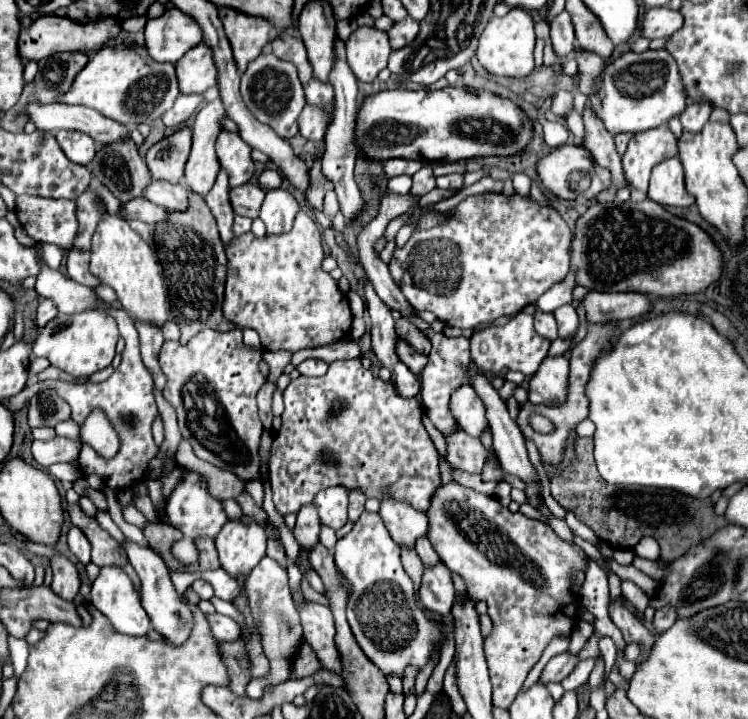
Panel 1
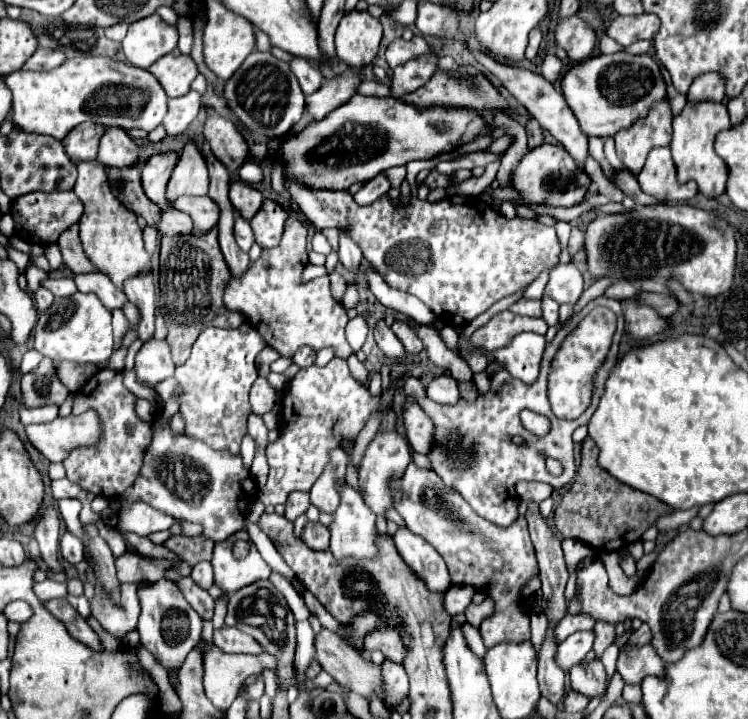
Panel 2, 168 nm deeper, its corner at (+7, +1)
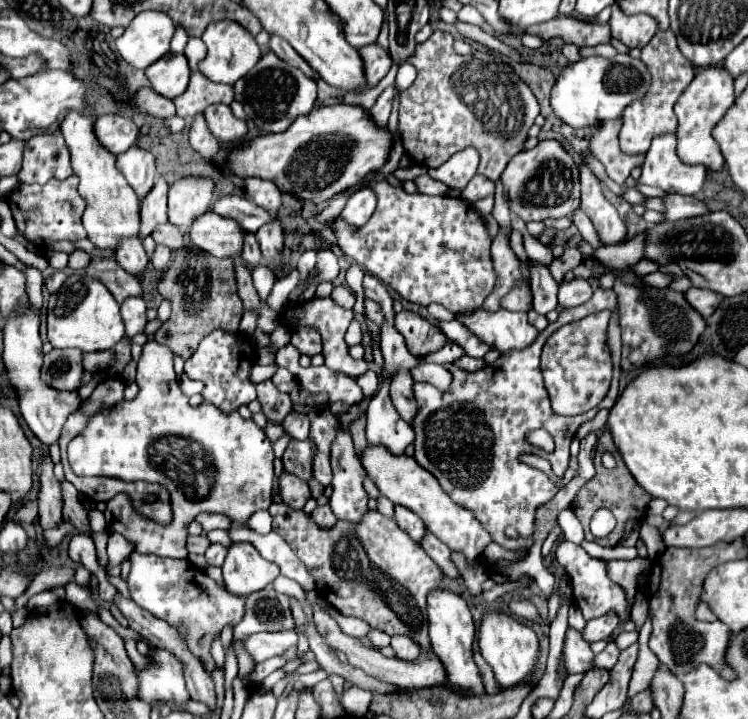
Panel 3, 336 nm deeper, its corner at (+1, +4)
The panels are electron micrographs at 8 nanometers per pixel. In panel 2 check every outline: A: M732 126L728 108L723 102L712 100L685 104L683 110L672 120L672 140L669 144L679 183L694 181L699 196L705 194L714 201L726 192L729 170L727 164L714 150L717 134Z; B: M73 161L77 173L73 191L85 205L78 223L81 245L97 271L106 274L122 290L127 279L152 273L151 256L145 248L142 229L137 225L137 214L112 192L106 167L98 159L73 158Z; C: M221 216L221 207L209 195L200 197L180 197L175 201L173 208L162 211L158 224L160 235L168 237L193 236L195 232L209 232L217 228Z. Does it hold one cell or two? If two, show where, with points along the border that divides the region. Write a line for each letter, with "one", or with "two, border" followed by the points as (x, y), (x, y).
A: one
B: one
C: two, border (173, 208), (184, 211), (192, 219), (196, 231)

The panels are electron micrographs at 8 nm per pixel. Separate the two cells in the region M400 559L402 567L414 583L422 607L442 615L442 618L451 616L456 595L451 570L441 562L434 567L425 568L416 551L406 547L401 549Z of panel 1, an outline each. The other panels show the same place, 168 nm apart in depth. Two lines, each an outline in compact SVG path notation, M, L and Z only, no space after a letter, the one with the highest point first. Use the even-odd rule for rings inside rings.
M406 547L401 549L400 559L400 561L402 561L402 567L404 567L404 570L410 575L410 579L412 579L414 583L416 596L419 597L419 588L420 585L422 585L421 579L425 566L423 566L423 563L414 549L406 549Z
M437 563L434 567L423 570L419 588L419 600L424 609L442 615L442 618L451 616L455 602L456 590L452 583L451 570L444 563Z

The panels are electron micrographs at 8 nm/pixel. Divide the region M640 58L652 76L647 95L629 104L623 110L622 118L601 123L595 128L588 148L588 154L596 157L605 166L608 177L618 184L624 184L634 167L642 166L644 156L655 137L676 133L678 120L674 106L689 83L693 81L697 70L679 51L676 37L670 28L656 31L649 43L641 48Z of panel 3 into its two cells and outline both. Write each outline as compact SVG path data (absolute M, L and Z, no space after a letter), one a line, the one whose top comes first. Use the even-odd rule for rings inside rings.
M670 28L656 31L649 43L641 48L640 58L652 76L651 87L643 99L634 101L623 110L622 126L618 133L620 151L631 156L645 156L651 147L651 142L658 135L676 133L678 120L674 106L689 83L693 81L697 70L679 51L676 37Z
M622 118L601 123L599 127L595 128L588 148L588 154L596 157L605 166L608 177L618 184L624 184L631 174L631 170L634 167L642 166L644 163L644 155L631 156L620 151L618 133L621 130L621 126Z

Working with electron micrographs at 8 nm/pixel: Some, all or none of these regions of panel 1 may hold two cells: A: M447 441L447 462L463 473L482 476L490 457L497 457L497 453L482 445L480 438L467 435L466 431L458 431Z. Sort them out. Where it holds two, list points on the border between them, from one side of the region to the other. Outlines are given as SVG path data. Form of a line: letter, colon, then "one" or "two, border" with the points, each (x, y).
A: one

